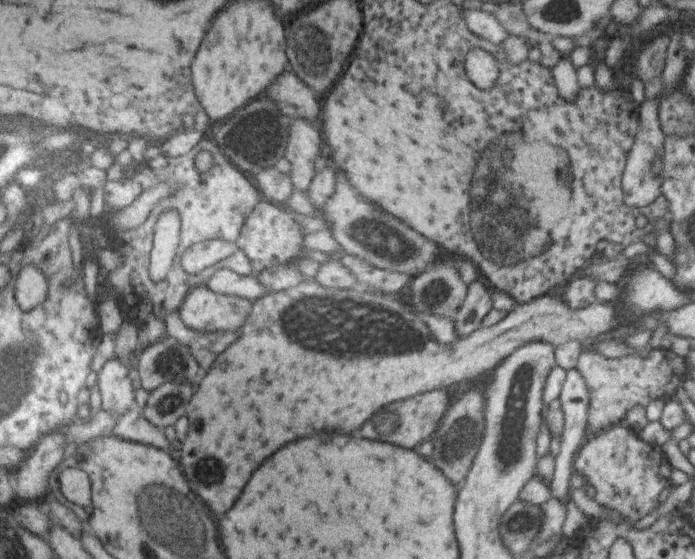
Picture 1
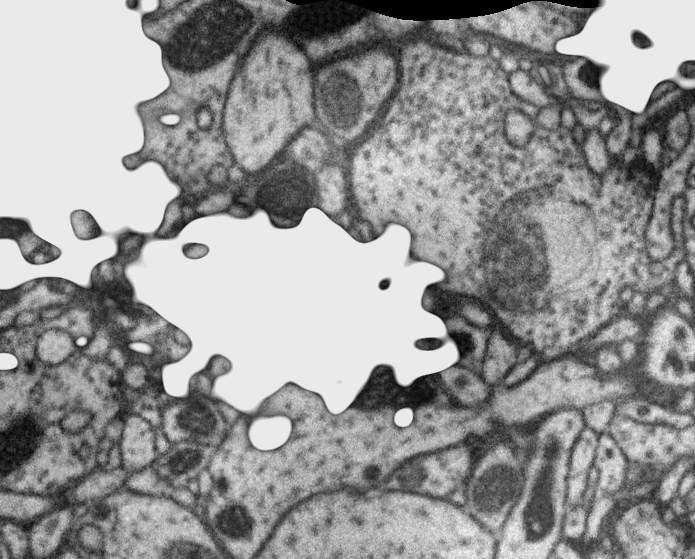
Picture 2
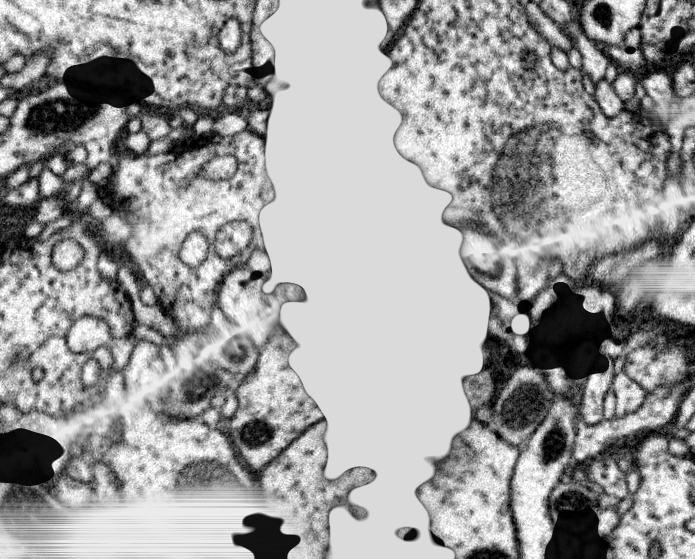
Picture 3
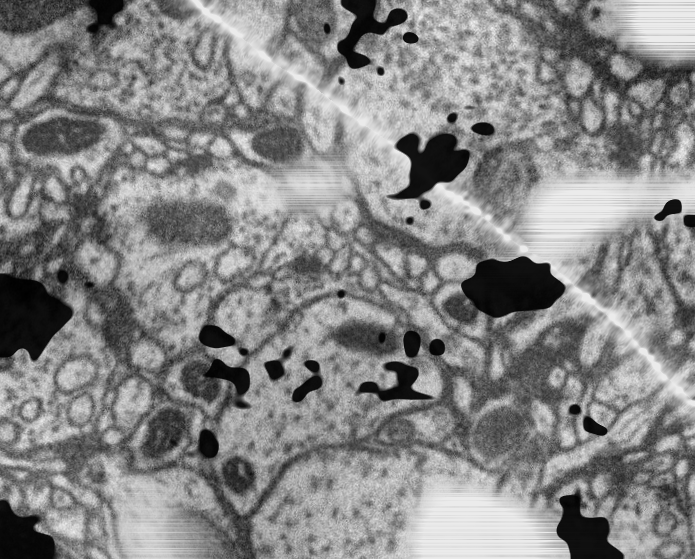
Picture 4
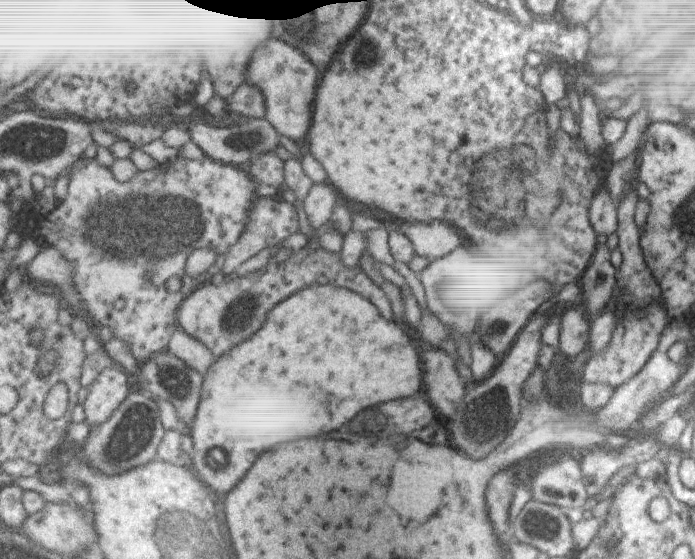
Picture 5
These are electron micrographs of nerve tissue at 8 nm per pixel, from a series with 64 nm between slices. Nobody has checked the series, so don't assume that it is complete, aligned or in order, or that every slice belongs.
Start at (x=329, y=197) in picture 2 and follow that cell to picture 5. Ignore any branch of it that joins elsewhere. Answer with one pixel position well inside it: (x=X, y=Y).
(x=287, y=75)

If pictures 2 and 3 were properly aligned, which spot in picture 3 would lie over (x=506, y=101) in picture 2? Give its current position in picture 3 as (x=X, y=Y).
(x=519, y=32)

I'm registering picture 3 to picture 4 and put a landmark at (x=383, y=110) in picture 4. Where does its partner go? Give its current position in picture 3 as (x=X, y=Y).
(x=417, y=93)

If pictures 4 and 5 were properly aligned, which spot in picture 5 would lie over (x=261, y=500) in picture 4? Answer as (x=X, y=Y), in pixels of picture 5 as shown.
(x=238, y=484)

